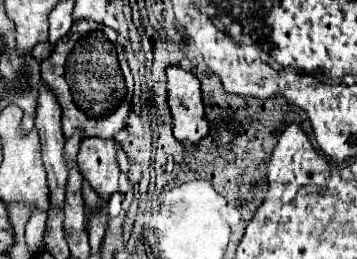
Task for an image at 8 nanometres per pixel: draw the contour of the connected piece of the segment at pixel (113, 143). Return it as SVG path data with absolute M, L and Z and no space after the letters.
M88 138L80 142L78 168L102 200L110 200L110 196L118 192L118 148L122 146L114 138Z

